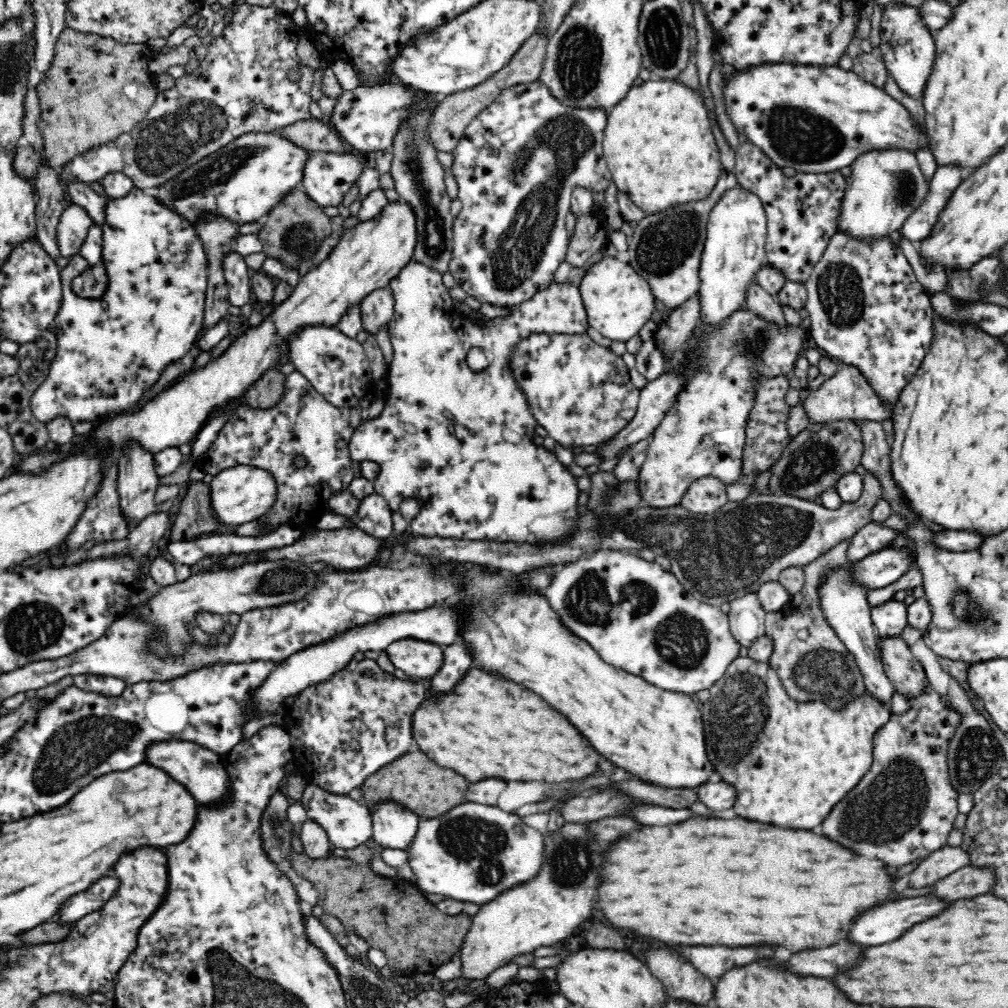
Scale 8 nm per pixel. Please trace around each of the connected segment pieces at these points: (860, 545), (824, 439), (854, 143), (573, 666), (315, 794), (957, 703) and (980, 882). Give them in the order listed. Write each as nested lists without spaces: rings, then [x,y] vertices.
[[[870,521],[866,526],[856,531],[850,539],[848,556],[846,558],[852,563],[866,558],[870,553],[878,552],[886,547],[886,544],[894,542],[900,532],[890,529],[877,521]]]
[[[834,420],[820,426],[813,435],[791,454],[778,459],[771,469],[767,492],[776,495],[792,495],[812,501],[826,489],[836,487],[839,478],[852,473],[861,464],[864,454],[862,429],[854,420]]]
[[[758,63],[742,70],[733,70],[732,76],[723,84],[723,99],[725,113],[729,116],[732,124],[736,127],[738,134],[747,136],[747,140],[753,142],[760,150],[769,156],[774,164],[782,169],[786,166],[794,168],[796,171],[812,172],[814,174],[830,173],[838,171],[844,166],[851,164],[865,152],[887,148],[902,148],[915,152],[920,147],[929,149],[929,140],[927,139],[927,131],[921,132],[916,123],[910,118],[908,110],[896,101],[892,96],[888,95],[884,88],[878,88],[876,85],[862,80],[859,74],[852,71],[842,69],[837,65],[832,66],[816,66],[816,65],[795,65],[788,63]]]
[[[468,570],[466,578],[460,578],[464,581],[464,610],[472,612],[472,622],[460,640],[472,648],[474,658],[484,670],[498,672],[542,696],[554,710],[564,714],[580,734],[584,734],[596,752],[648,784],[696,789],[716,774],[707,756],[701,711],[689,695],[653,687],[644,678],[604,662],[587,642],[562,626],[544,594],[529,592],[521,588],[517,580],[512,583],[499,572],[492,574]]]
[[[308,782],[299,802],[305,808],[308,819],[324,828],[329,841],[335,848],[344,850],[356,848],[373,836],[374,826],[370,808],[363,802],[353,800],[349,795],[330,794]]]
[[[950,677],[950,695],[954,699],[954,709],[963,717],[948,746],[948,773],[950,785],[961,792],[976,792],[983,781],[996,775],[1005,762],[1000,741],[994,735],[990,724],[975,712],[969,698],[954,677]]]
[[[968,865],[931,885],[934,886],[932,894],[944,900],[968,899],[988,894],[992,890],[992,884],[987,882],[990,877],[993,878],[993,872],[989,868],[984,870]]]

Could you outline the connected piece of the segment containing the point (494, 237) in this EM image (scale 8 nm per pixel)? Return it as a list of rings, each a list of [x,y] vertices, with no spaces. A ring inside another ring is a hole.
[[[540,79],[505,88],[478,113],[476,118],[470,121],[470,124],[464,129],[464,134],[460,137],[460,142],[451,152],[453,154],[452,174],[457,182],[455,187],[458,188],[457,198],[462,203],[462,210],[456,216],[453,225],[453,256],[449,264],[449,272],[456,281],[456,287],[462,288],[466,294],[479,300],[481,304],[496,304],[496,306],[510,308],[530,300],[537,292],[554,283],[554,272],[564,262],[568,244],[570,244],[566,231],[566,216],[571,210],[572,191],[582,187],[594,194],[606,190],[610,182],[613,182],[608,163],[603,155],[602,144],[606,122],[607,112],[604,109],[576,108],[562,104],[560,100],[552,96],[548,87]]]

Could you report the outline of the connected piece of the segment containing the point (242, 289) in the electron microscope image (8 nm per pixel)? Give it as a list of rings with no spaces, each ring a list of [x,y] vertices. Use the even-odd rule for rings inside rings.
[[[234,252],[224,255],[223,274],[229,292],[229,301],[232,306],[244,306],[250,302],[252,288],[250,278],[252,271],[242,255]]]

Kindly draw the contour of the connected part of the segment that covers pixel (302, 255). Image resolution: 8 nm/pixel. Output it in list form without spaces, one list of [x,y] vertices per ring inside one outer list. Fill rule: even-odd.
[[[295,189],[288,192],[282,203],[264,218],[258,236],[266,258],[274,258],[285,268],[299,271],[302,262],[314,257],[322,242],[332,234],[333,230],[331,218],[326,216],[322,208],[313,203],[306,193]]]

